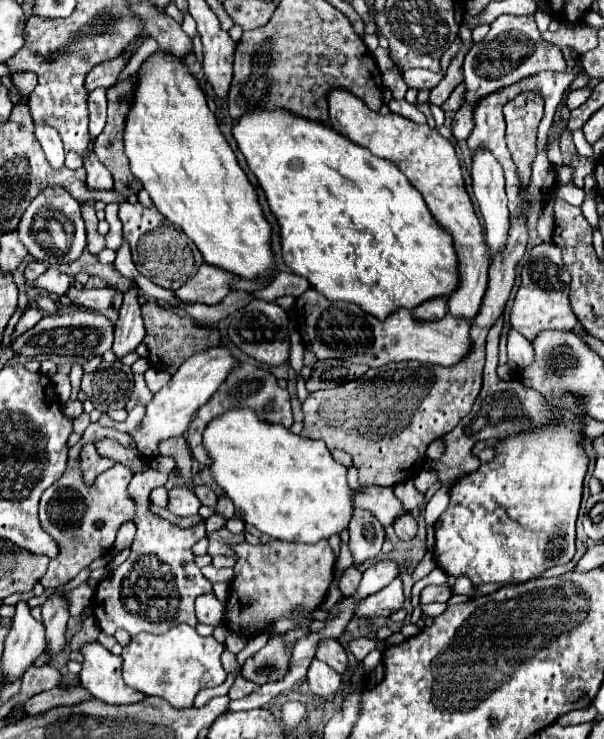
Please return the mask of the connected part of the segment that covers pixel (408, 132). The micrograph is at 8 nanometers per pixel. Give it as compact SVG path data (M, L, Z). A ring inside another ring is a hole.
M337 89L329 97L329 123L331 127L345 135L355 145L369 149L377 157L393 161L409 179L409 183L423 195L427 207L431 209L437 223L453 237L457 257L459 257L459 275L461 283L457 291L449 297L449 313L457 317L473 319L479 313L481 301L487 291L487 269L489 269L489 249L485 241L483 227L473 211L473 203L465 191L461 165L455 153L455 147L449 139L441 137L437 129L407 121L399 115L379 115L367 105L355 99L355 95Z

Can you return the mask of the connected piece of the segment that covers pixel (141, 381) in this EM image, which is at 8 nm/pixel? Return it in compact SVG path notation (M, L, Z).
M135 375L133 379L135 379L135 387L133 387L133 393L131 393L129 401L127 401L127 411L131 411L135 405L147 405L151 401L151 397L153 397L153 393L149 391L143 375Z

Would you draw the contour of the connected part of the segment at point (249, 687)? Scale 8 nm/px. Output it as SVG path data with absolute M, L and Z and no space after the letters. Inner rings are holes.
M245 679L245 685L233 685L231 689L229 689L229 697L231 699L241 699L241 697L247 697L247 693L251 693L253 689L257 689L259 685L255 685L255 683L251 683L249 679Z

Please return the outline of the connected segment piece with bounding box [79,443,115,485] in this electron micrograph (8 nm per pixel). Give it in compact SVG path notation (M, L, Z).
M93 443L83 445L83 449L81 449L81 453L79 453L79 461L81 461L81 463L79 463L79 469L81 469L83 481L85 481L87 485L91 485L99 473L103 473L103 471L107 471L111 465L115 465L113 459L101 457L101 455L97 453L97 449L95 449Z

